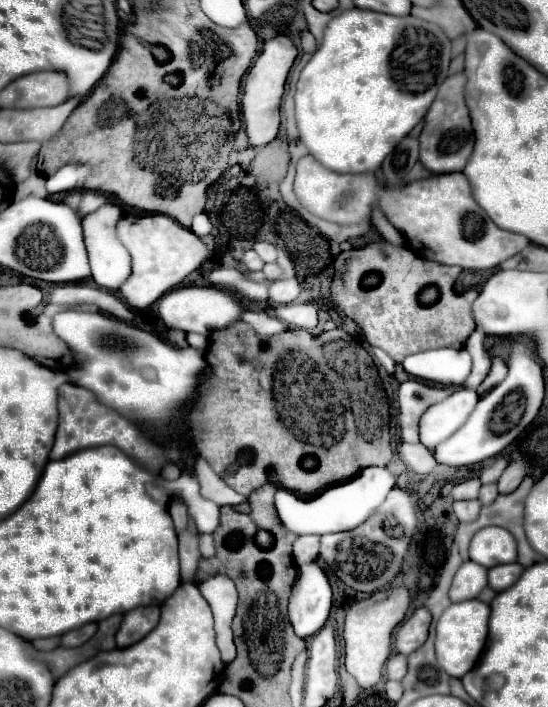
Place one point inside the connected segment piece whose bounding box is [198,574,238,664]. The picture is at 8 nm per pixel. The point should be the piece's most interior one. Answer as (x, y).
(219, 591)

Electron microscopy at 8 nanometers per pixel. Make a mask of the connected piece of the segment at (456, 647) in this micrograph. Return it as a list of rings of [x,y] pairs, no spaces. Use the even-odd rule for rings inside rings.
[[[466,600],[466,602],[456,602],[450,604],[444,614],[440,616],[438,624],[436,624],[436,658],[438,664],[454,678],[462,678],[468,670],[472,670],[472,666],[476,664],[486,636],[488,636],[488,616],[490,616],[490,606],[480,602],[480,600]]]

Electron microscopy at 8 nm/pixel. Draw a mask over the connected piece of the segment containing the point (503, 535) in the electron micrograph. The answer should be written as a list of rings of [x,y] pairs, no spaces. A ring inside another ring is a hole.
[[[488,526],[478,530],[470,542],[470,560],[486,568],[498,564],[514,564],[516,562],[516,540],[514,536],[498,526]]]

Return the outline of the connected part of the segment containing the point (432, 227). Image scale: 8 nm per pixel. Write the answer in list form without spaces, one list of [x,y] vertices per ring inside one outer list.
[[[308,154],[308,156],[302,156],[298,160],[298,164],[296,164],[294,194],[308,212],[312,212],[314,216],[318,216],[322,220],[342,224],[342,226],[360,224],[364,220],[370,220],[372,210],[378,208],[394,224],[394,228],[404,234],[404,238],[408,240],[408,246],[412,248],[412,252],[416,256],[422,256],[426,260],[434,260],[434,262],[440,262],[440,264],[448,264],[448,266],[460,266],[464,270],[490,270],[490,268],[496,268],[500,262],[512,258],[514,254],[518,254],[522,248],[528,246],[526,236],[506,232],[506,230],[498,228],[488,218],[488,214],[472,198],[470,182],[464,178],[462,172],[440,174],[440,176],[430,176],[430,178],[424,178],[424,180],[414,180],[414,182],[408,182],[406,186],[402,186],[402,190],[386,190],[386,186],[382,186],[376,180],[374,174],[338,174],[338,172],[332,172],[332,170],[324,168],[314,156]]]

